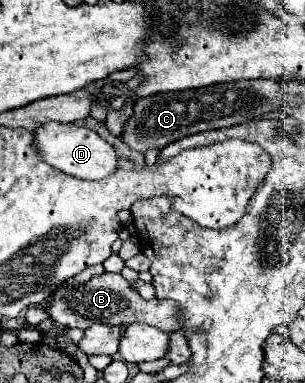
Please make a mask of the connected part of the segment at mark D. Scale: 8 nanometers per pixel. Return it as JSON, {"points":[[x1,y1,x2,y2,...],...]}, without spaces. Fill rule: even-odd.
{"points":[[43,124,43,128,35,130,35,148,41,160,77,178,101,180,113,174,113,170,117,168,117,156,113,146,105,142,97,132,77,124]]}

